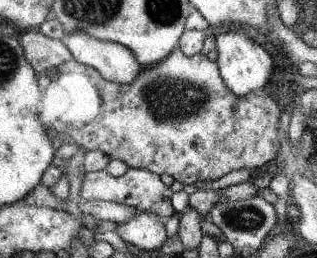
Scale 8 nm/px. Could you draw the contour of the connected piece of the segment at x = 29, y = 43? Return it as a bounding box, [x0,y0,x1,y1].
[17,29,74,74]

